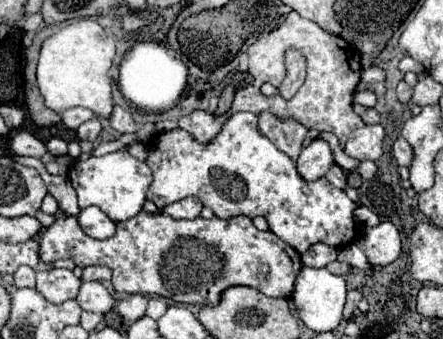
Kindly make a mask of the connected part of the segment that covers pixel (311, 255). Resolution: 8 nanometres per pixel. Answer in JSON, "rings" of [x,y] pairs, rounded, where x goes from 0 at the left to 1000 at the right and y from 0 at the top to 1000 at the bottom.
{"rings":[[[707,720],[688,749],[679,749],[684,785],[698,791],[734,791],[756,761],[761,761],[761,732],[738,720]]]}

